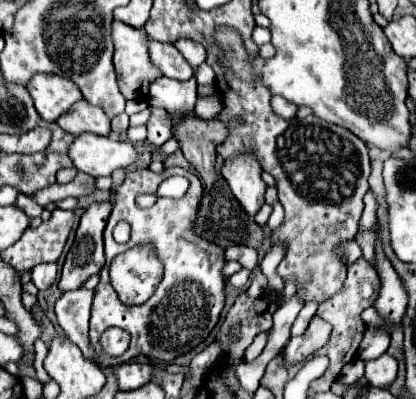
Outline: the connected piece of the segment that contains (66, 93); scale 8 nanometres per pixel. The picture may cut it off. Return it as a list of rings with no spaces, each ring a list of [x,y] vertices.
[[[35,75],[27,89],[35,101],[37,113],[45,121],[57,121],[71,109],[73,103],[83,99],[81,91],[71,79],[55,75]]]

